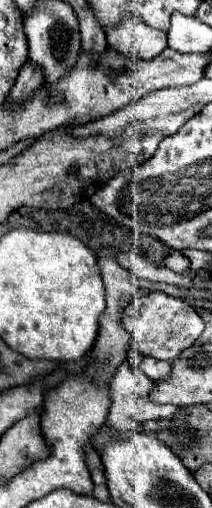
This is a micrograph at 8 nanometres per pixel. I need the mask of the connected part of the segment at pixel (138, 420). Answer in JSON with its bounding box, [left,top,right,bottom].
[106,360,180,434]

